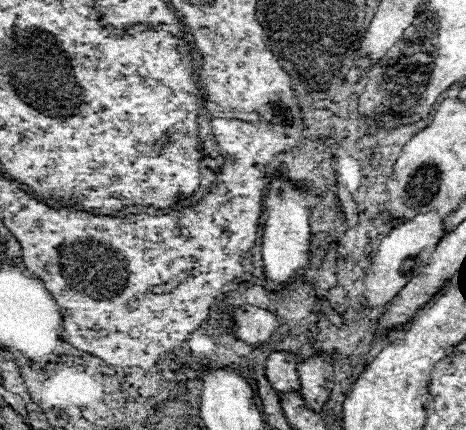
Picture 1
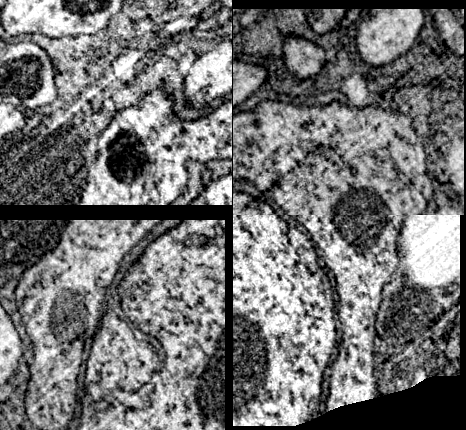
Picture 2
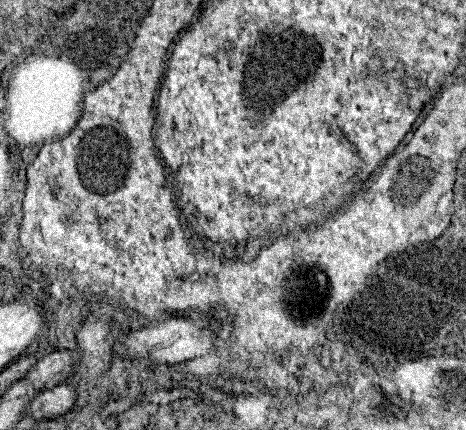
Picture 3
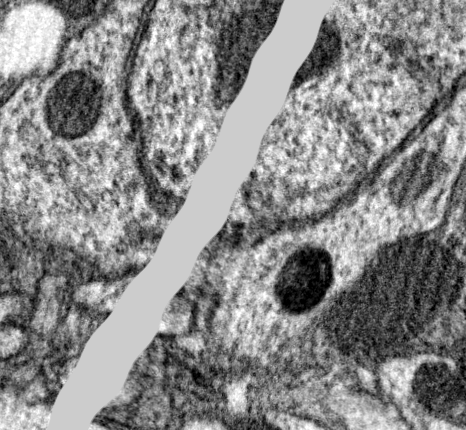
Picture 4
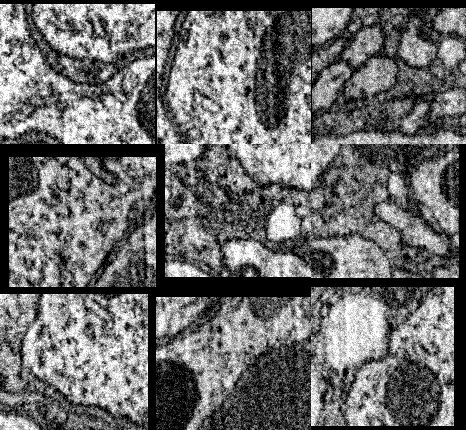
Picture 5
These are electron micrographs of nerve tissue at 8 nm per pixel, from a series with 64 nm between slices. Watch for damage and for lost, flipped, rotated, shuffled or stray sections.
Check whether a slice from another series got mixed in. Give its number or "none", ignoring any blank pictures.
none

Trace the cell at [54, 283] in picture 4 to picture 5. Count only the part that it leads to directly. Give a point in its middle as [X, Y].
[418, 51]

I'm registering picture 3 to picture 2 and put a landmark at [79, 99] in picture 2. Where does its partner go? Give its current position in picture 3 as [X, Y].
[329, 364]

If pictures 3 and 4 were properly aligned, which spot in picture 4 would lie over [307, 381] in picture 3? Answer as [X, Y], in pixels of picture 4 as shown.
[285, 362]

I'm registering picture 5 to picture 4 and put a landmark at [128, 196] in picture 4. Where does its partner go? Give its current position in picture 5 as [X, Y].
[25, 56]

